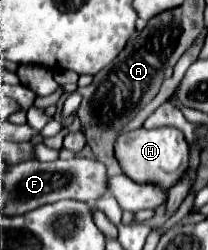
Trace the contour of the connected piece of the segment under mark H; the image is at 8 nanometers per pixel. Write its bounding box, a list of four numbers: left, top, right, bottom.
[116,127,190,191]

